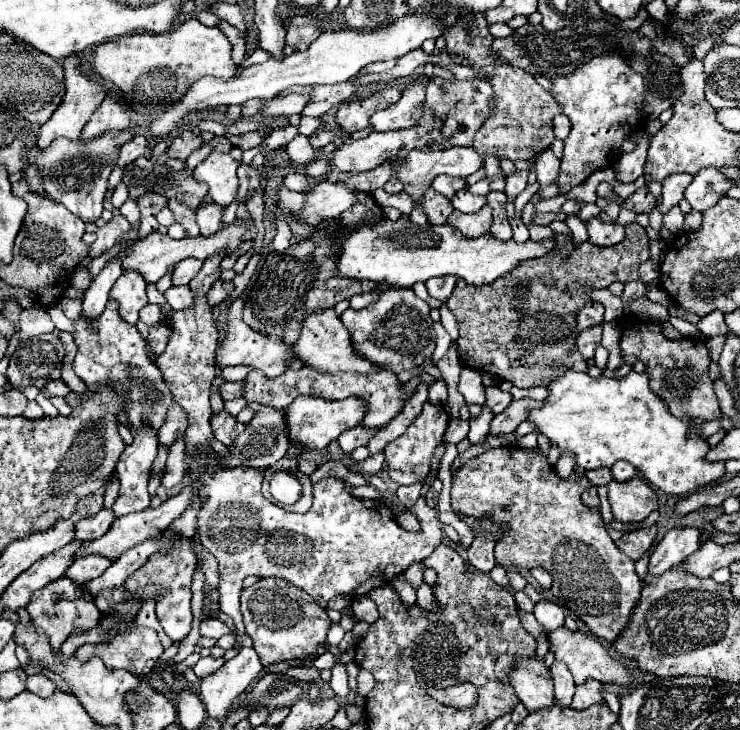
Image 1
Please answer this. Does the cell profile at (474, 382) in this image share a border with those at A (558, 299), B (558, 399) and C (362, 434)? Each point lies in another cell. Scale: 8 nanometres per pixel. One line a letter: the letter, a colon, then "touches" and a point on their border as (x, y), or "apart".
A: touches (472, 367)
B: apart
C: apart

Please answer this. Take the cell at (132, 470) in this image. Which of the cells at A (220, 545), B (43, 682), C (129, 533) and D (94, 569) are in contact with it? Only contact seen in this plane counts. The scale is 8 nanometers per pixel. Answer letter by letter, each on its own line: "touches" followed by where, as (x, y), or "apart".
A: apart
B: apart
C: touches (133, 512)
D: apart

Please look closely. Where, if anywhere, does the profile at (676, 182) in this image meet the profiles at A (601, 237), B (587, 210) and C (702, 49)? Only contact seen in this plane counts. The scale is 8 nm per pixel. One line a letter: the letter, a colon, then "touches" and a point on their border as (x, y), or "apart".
A: apart
B: apart
C: apart

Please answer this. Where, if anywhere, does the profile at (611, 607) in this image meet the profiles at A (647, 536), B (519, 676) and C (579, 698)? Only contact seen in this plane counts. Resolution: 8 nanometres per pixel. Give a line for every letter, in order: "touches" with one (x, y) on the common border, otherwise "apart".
A: touches (623, 552)
B: apart
C: apart

